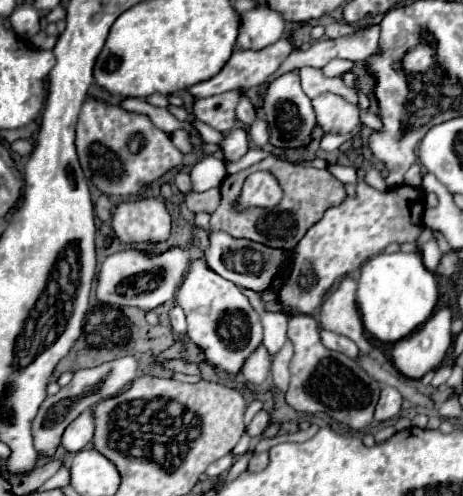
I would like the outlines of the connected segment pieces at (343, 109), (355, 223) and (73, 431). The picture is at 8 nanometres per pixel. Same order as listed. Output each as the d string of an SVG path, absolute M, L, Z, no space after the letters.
M321 93L313 99L313 109L317 115L317 125L325 133L347 135L357 127L359 111L355 105L347 103L343 97L333 93Z
M357 167L355 195L347 197L339 203L339 207L329 207L323 213L323 219L307 229L293 251L287 253L271 249L249 239L235 239L225 231L207 229L209 247L203 251L203 259L207 267L211 267L217 275L223 275L223 279L235 283L239 289L251 289L259 295L273 289L273 281L287 273L277 291L283 311L313 317L315 309L319 309L325 293L335 285L335 281L357 271L367 259L385 251L389 243L415 243L423 231L423 209L425 203L419 189L399 185L387 191L377 191L365 183L365 169Z
M87 409L83 411L75 421L69 423L69 427L65 429L63 433L63 439L61 439L61 445L67 449L67 451L81 451L89 441L93 439L93 413Z

